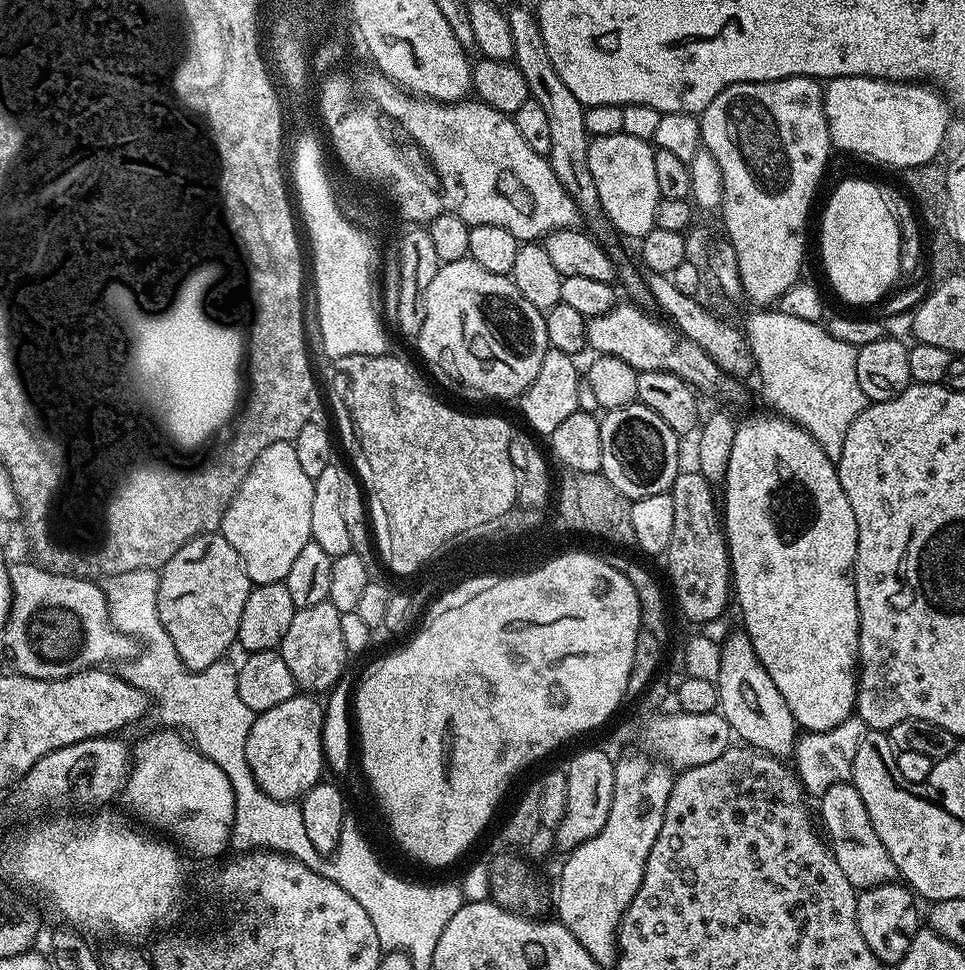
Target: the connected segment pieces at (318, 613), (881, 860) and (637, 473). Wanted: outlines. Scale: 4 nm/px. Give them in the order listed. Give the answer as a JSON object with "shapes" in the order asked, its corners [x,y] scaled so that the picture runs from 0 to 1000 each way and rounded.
{"shapes":[[[[340,618],[330,621],[330,625],[307,628],[301,646],[296,649],[296,658],[292,658],[288,671],[301,695],[305,695],[308,710],[319,715],[339,714],[358,696],[356,684],[363,680],[359,662],[354,662],[352,631]]],[[[880,806],[860,810],[860,814],[856,814],[856,819],[848,823],[848,829],[851,845],[849,848],[852,851],[853,861],[862,875],[868,893],[873,893],[873,901],[877,901],[877,906],[889,918],[925,910],[931,903],[928,894],[922,880],[918,880],[914,872],[914,864],[906,860],[902,839],[897,839],[897,831],[893,827],[893,819],[889,819],[885,809]]],[[[662,414],[635,421],[622,433],[624,447],[624,480],[626,492],[652,515],[664,515],[674,509],[693,506],[707,485],[705,478],[706,451],[678,423]]]]}

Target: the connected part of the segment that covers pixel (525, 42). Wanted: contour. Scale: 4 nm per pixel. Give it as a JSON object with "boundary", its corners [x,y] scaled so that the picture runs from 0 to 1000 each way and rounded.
{"boundary":[[[526,8],[524,15],[528,23],[528,35],[533,39],[533,56],[531,62],[536,70],[543,73],[547,81],[547,98],[550,102],[562,105],[566,112],[566,122],[570,125],[570,159],[568,169],[574,175],[578,188],[590,200],[594,202],[602,215],[622,219],[622,205],[620,192],[616,192],[616,184],[611,179],[609,166],[609,145],[611,143],[607,134],[605,121],[606,108],[591,97],[591,92],[582,80],[578,80],[578,72],[574,72],[574,64],[570,64],[570,52],[566,52],[566,42],[562,39],[560,22],[554,11],[547,8]]]}

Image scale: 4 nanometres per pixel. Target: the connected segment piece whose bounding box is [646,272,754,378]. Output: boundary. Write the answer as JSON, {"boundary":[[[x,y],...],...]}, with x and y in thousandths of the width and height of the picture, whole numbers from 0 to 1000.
{"boundary":[[[672,280],[669,301],[673,306],[676,304],[681,315],[685,318],[683,321],[699,337],[704,338],[706,344],[715,348],[715,353],[723,353],[723,357],[727,357],[727,361],[732,361],[732,365],[736,365],[736,369],[740,369],[740,373],[744,373],[744,377],[751,386],[760,390],[772,390],[771,388],[776,387],[778,389],[780,387],[779,365],[775,361],[773,346],[766,337],[758,338],[752,331],[745,330],[738,322],[733,322],[724,313],[724,308],[721,305],[707,303],[707,299],[703,299],[703,295],[698,295],[695,285]]]}

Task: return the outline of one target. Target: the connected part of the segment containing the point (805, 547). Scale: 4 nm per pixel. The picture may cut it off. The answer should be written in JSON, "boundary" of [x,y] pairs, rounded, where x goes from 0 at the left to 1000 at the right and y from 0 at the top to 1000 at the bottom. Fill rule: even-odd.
{"boundary":[[[807,427],[796,428],[800,429],[775,429],[771,434],[767,433],[766,436],[764,436],[763,446],[761,447],[761,460],[756,463],[755,480],[752,484],[751,493],[748,498],[748,505],[750,505],[750,513],[748,509],[748,543],[750,546],[750,556],[754,559],[754,576],[759,578],[761,619],[762,622],[763,619],[767,622],[767,635],[771,638],[771,643],[769,643],[770,651],[774,652],[777,662],[781,666],[781,670],[790,682],[790,687],[794,687],[798,699],[802,699],[802,707],[806,707],[806,711],[810,711],[810,720],[815,720],[815,728],[819,728],[819,736],[825,742],[826,747],[828,747],[833,755],[856,754],[864,748],[868,748],[876,740],[884,737],[887,728],[887,707],[889,704],[888,673],[890,673],[891,670],[891,642],[889,641],[889,616],[887,615],[887,605],[885,604],[883,587],[887,584],[889,538],[885,538],[885,526],[881,526],[881,513],[877,513],[877,505],[873,505],[873,497],[868,497],[865,477],[860,472],[856,472],[856,464],[852,464],[852,460],[848,460],[848,456],[844,456],[844,452],[833,441],[829,441],[819,433],[813,433],[812,430]]]}

